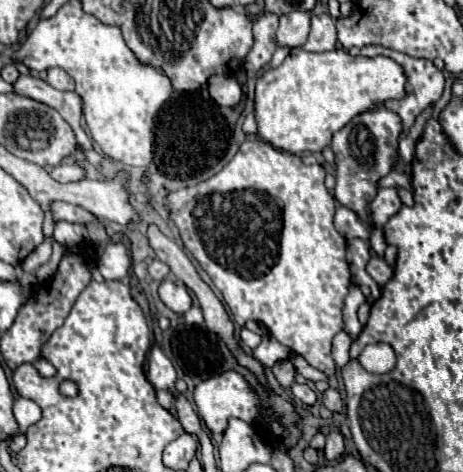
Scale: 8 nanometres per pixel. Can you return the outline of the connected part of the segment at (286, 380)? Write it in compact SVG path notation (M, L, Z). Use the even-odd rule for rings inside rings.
M277 362L273 368L271 368L273 376L277 378L277 382L283 386L283 388L289 388L293 384L293 376L295 376L295 368L291 366L291 362Z

